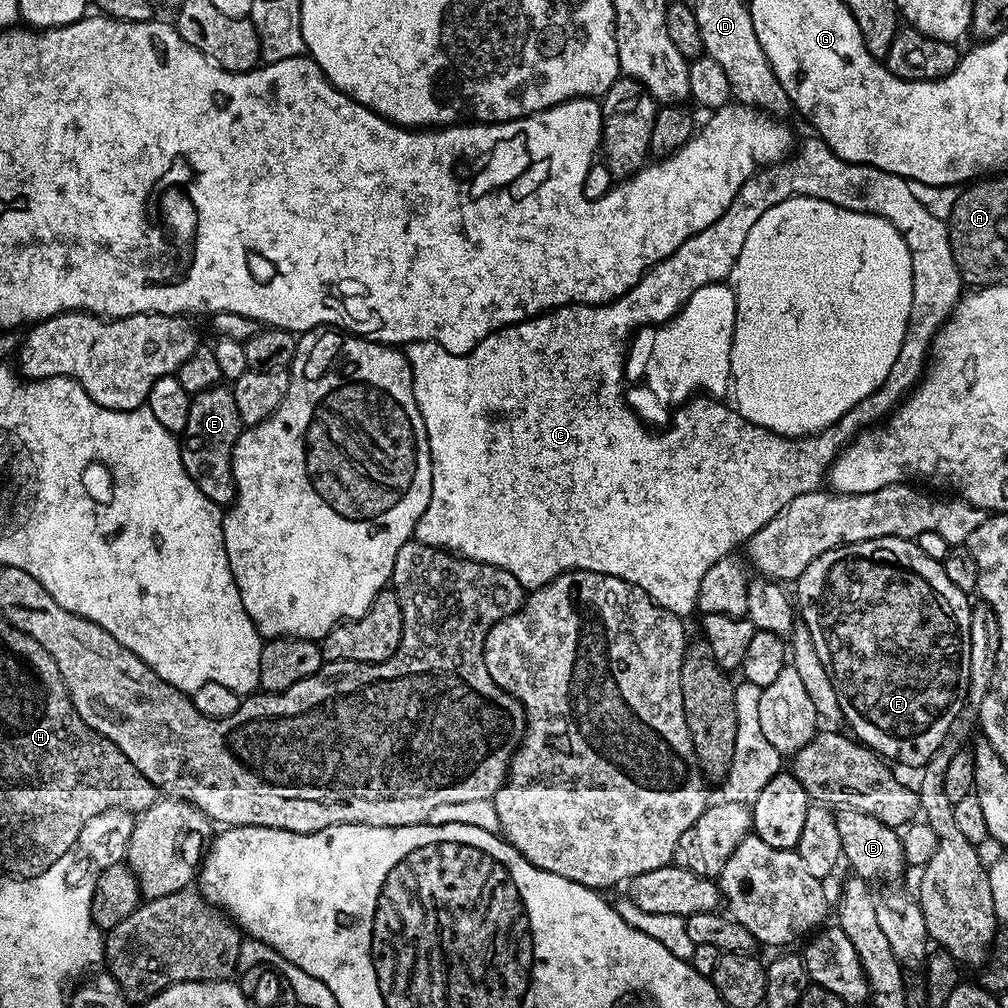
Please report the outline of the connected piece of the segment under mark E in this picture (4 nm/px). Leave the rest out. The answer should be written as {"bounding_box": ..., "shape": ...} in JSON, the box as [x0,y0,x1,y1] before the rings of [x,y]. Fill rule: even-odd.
{"bounding_box":[179,387,242,506],"shape":[[[231,387],[207,388],[191,397],[190,418],[186,418],[186,430],[179,441],[182,466],[186,466],[186,474],[190,474],[194,486],[198,486],[198,490],[202,490],[202,494],[206,494],[206,498],[210,498],[210,502],[221,506],[231,505],[236,498],[236,483],[232,473],[232,451],[238,442],[241,431],[242,425],[238,414],[238,406],[234,406],[234,394]]]}

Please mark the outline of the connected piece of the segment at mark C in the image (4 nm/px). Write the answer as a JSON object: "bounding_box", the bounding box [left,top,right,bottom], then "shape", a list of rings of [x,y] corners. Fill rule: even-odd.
{"bounding_box":[406,139,962,618],"shape":[[[811,139],[805,142],[804,149],[800,153],[797,151],[781,160],[779,164],[770,164],[753,172],[751,178],[740,187],[740,192],[734,198],[734,202],[730,202],[722,218],[718,218],[718,222],[706,226],[706,230],[682,242],[674,254],[670,254],[662,262],[650,268],[648,273],[625,296],[619,296],[612,303],[567,304],[564,308],[554,308],[533,319],[524,320],[521,324],[510,324],[506,328],[492,332],[482,342],[478,342],[474,350],[470,350],[464,356],[450,354],[433,340],[419,340],[407,345],[406,355],[412,371],[414,398],[418,402],[418,410],[424,419],[432,459],[432,493],[422,518],[418,518],[418,526],[414,533],[415,539],[426,546],[442,548],[457,556],[463,556],[465,560],[477,560],[483,564],[510,570],[510,574],[514,574],[514,578],[518,578],[518,582],[526,590],[540,588],[564,572],[590,570],[598,574],[610,574],[614,578],[622,578],[646,590],[646,594],[650,594],[655,604],[670,610],[675,616],[688,618],[692,611],[694,613],[697,611],[696,599],[700,583],[702,578],[706,578],[706,570],[710,570],[714,562],[718,562],[724,556],[732,556],[740,543],[741,547],[745,542],[751,540],[755,532],[762,530],[762,526],[766,526],[770,518],[774,518],[784,508],[787,508],[788,503],[798,494],[817,491],[825,483],[828,470],[836,461],[836,454],[844,449],[845,444],[853,436],[860,435],[862,425],[872,426],[883,421],[892,409],[920,383],[930,359],[932,340],[940,332],[941,326],[952,316],[952,309],[959,304],[962,288],[960,271],[950,250],[947,223],[939,220],[934,214],[930,214],[930,210],[926,210],[926,206],[922,206],[922,202],[914,198],[914,194],[910,194],[907,180],[890,174],[886,170],[871,168],[868,164],[848,164],[830,150],[825,140]],[[794,192],[808,192],[813,197],[832,196],[832,200],[840,200],[840,204],[845,204],[850,210],[869,212],[871,216],[880,216],[883,220],[889,220],[902,234],[912,259],[912,282],[909,285],[909,304],[903,335],[900,336],[900,345],[897,348],[896,356],[893,357],[892,364],[888,367],[888,372],[876,384],[876,387],[872,388],[871,392],[865,393],[854,404],[849,404],[844,412],[836,416],[836,419],[809,432],[776,431],[776,428],[768,427],[768,424],[752,420],[751,416],[744,414],[744,409],[740,406],[740,397],[732,389],[728,389],[723,393],[694,392],[687,403],[677,411],[681,412],[673,418],[672,429],[669,430],[668,436],[659,436],[656,433],[656,424],[652,420],[663,418],[664,411],[666,411],[665,402],[658,398],[658,393],[648,383],[645,376],[632,376],[632,373],[629,372],[629,364],[633,357],[632,349],[636,345],[636,340],[646,338],[646,334],[661,331],[662,324],[671,320],[700,287],[727,281],[731,277],[732,268],[735,267],[736,259],[742,250],[742,242],[746,242],[746,234],[750,234],[750,226],[754,226],[754,222],[758,222],[758,218],[766,214],[768,204],[778,206],[776,200],[780,200],[780,196],[787,196],[791,200]]]}

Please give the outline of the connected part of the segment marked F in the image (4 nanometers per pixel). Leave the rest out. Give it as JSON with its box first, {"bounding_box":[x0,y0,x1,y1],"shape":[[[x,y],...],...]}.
{"bounding_box":[794,536,973,770],"shape":[[[883,536],[882,538],[874,538],[873,540],[863,540],[857,544],[842,544],[834,550],[826,550],[826,554],[814,558],[814,562],[810,562],[810,566],[806,566],[806,570],[802,570],[802,574],[794,582],[794,588],[796,588],[794,600],[798,605],[799,619],[810,630],[812,639],[816,641],[817,645],[822,646],[824,663],[828,666],[828,673],[834,682],[834,690],[838,694],[840,714],[843,723],[846,722],[852,727],[852,729],[850,729],[851,735],[859,740],[865,748],[871,748],[873,752],[879,754],[881,757],[889,758],[888,756],[897,756],[902,763],[909,764],[909,766],[915,768],[915,770],[925,765],[931,758],[931,755],[942,746],[942,740],[950,730],[950,722],[953,722],[954,718],[958,718],[959,711],[962,710],[964,701],[967,698],[967,686],[970,682],[970,622],[973,607],[970,601],[968,602],[969,597],[962,590],[958,590],[958,586],[954,586],[954,582],[950,582],[950,578],[946,578],[946,570],[941,561],[930,558],[926,554],[922,554],[922,550],[916,545],[915,539],[905,538],[903,536]]]}

